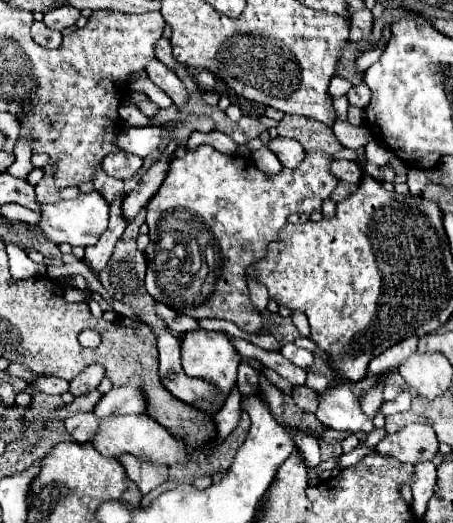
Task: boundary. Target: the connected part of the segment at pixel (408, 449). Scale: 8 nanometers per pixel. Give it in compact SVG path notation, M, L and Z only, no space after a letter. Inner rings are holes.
M411 423L401 433L391 433L381 439L375 447L381 455L391 455L403 463L423 463L437 455L437 437L429 425Z

